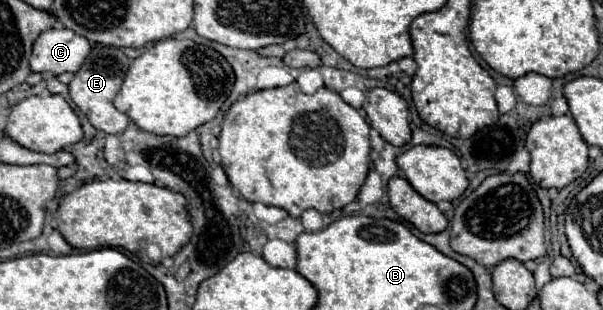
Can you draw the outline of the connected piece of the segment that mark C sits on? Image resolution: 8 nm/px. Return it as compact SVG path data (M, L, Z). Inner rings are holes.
M47 29L33 45L31 71L49 71L53 75L77 73L89 51L89 41L71 29Z

